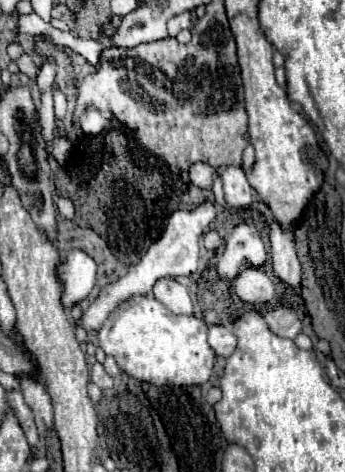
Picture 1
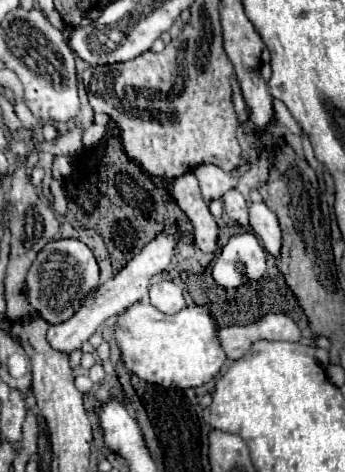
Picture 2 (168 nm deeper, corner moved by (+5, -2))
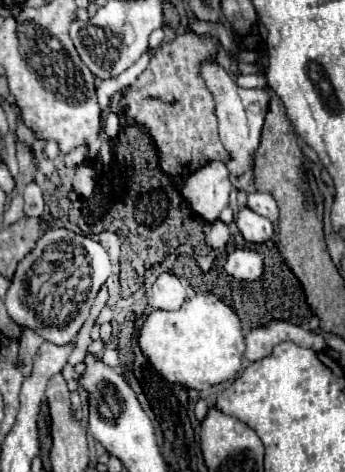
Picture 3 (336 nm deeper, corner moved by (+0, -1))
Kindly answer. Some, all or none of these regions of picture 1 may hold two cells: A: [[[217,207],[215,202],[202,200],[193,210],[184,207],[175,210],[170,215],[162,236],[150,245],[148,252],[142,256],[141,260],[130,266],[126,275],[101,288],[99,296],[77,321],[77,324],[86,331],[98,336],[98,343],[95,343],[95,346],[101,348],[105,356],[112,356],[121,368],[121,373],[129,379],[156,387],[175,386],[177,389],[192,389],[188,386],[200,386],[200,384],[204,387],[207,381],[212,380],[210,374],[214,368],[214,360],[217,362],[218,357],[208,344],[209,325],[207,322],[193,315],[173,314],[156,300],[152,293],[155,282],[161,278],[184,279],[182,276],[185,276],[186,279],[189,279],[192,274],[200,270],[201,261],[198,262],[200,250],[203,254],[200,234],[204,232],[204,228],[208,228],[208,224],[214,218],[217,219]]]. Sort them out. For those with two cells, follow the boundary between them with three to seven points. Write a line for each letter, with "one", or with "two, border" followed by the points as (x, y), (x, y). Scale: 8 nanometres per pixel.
A: two, border (151, 294), (131, 295), (123, 300), (108, 315), (95, 333)

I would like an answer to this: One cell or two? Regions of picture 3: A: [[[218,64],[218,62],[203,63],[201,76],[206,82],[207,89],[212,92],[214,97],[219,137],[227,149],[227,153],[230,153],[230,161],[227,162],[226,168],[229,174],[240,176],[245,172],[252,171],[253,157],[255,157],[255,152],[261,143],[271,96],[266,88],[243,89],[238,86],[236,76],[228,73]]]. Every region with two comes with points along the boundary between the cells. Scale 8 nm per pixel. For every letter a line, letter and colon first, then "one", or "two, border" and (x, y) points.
A: one

